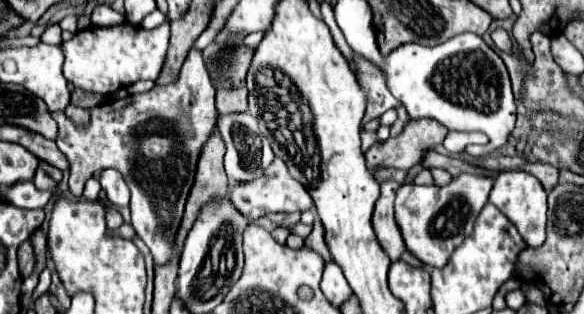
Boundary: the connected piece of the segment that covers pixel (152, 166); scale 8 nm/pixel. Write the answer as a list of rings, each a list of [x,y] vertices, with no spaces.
[[[189,49],[185,63],[181,67],[181,75],[177,83],[155,87],[147,93],[127,95],[125,99],[113,99],[105,105],[97,105],[91,109],[91,123],[85,129],[77,129],[65,113],[51,113],[51,117],[57,121],[57,137],[55,143],[59,151],[69,159],[71,163],[71,175],[69,175],[69,189],[79,199],[85,187],[85,181],[91,179],[91,175],[97,169],[117,169],[125,183],[131,189],[131,223],[137,231],[137,235],[145,241],[145,245],[151,249],[155,265],[167,265],[175,255],[175,235],[181,225],[185,199],[189,195],[189,189],[193,185],[197,157],[201,153],[201,145],[209,139],[209,133],[213,133],[215,127],[215,87],[209,79],[207,67],[203,63],[203,55],[199,49]]]

